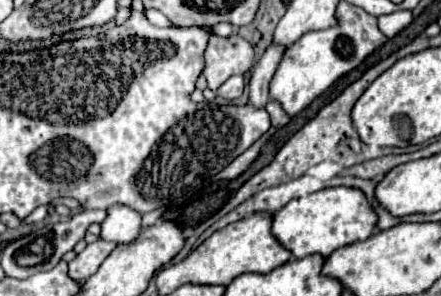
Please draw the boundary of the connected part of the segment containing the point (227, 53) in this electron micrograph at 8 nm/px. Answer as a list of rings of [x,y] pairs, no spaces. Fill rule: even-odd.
[[[211,34],[209,46],[205,50],[207,66],[203,70],[203,76],[209,82],[209,88],[213,92],[219,90],[219,86],[233,74],[245,74],[253,66],[253,46],[241,38],[217,38]]]

